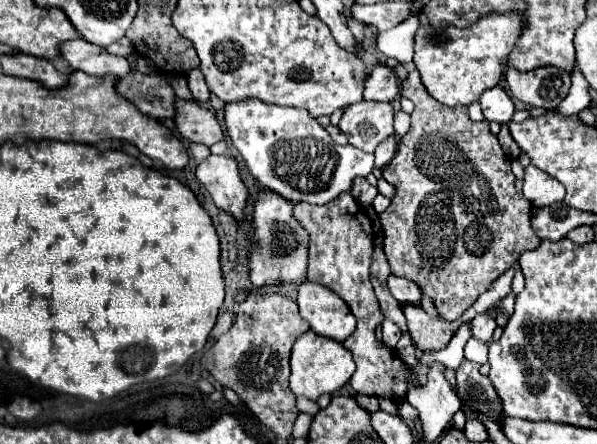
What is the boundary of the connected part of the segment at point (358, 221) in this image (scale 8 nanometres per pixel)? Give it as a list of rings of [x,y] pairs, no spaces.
[[[341,193],[325,205],[295,203],[293,215],[309,231],[309,281],[317,281],[331,291],[335,291],[351,309],[357,319],[357,329],[349,335],[343,345],[353,353],[357,371],[351,377],[351,387],[363,395],[377,395],[389,399],[403,399],[407,391],[407,365],[397,357],[397,353],[375,339],[375,327],[383,321],[381,307],[377,303],[371,285],[371,261],[373,261],[373,225],[363,207],[351,197],[351,193]]]

